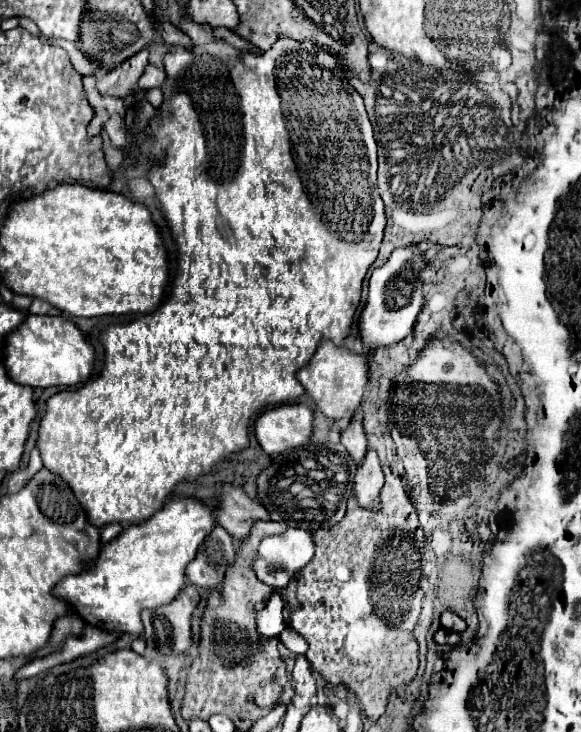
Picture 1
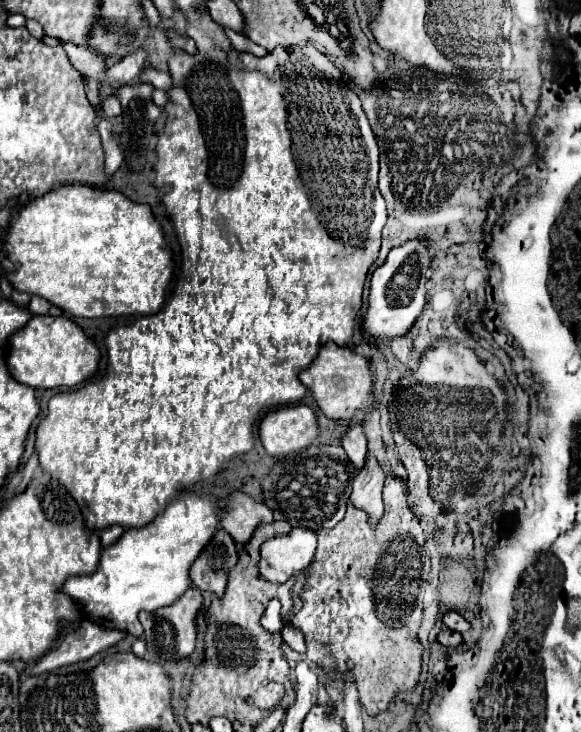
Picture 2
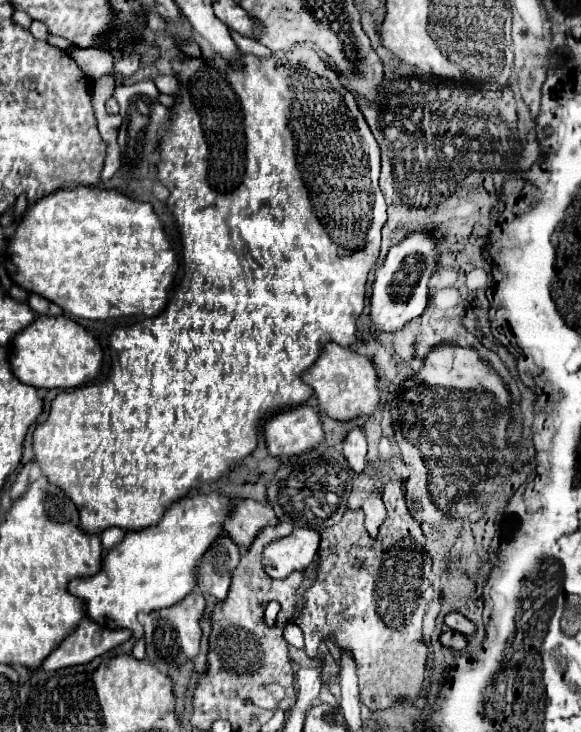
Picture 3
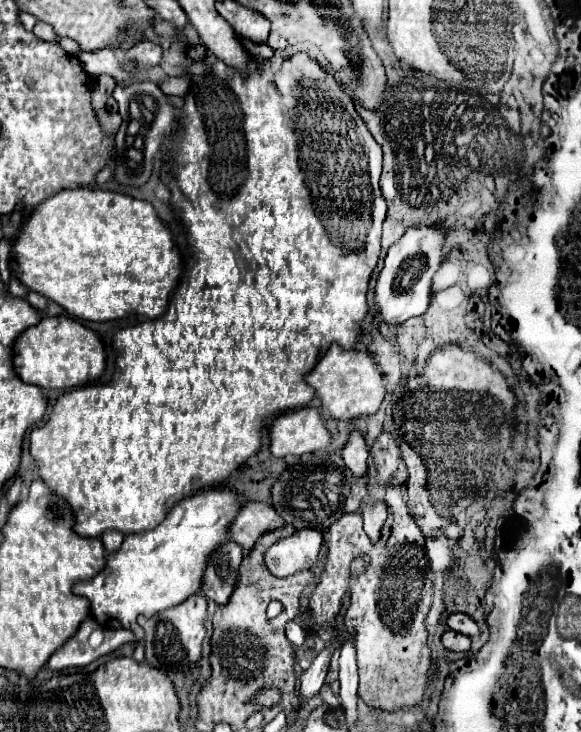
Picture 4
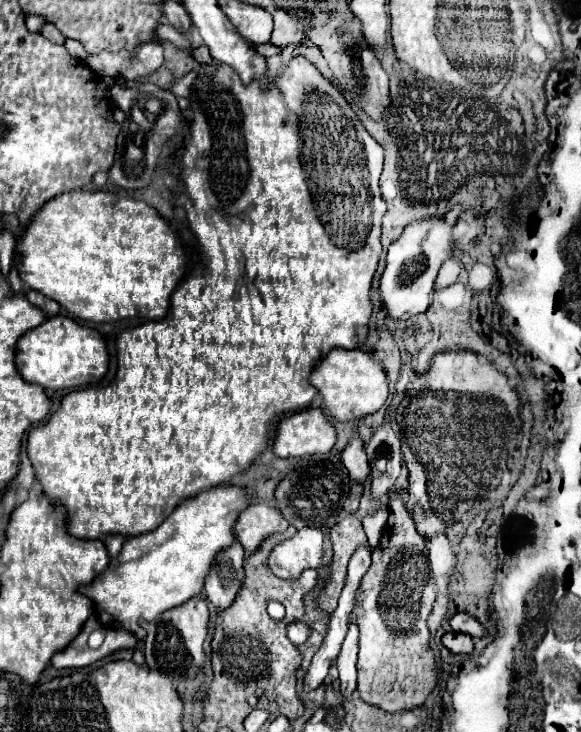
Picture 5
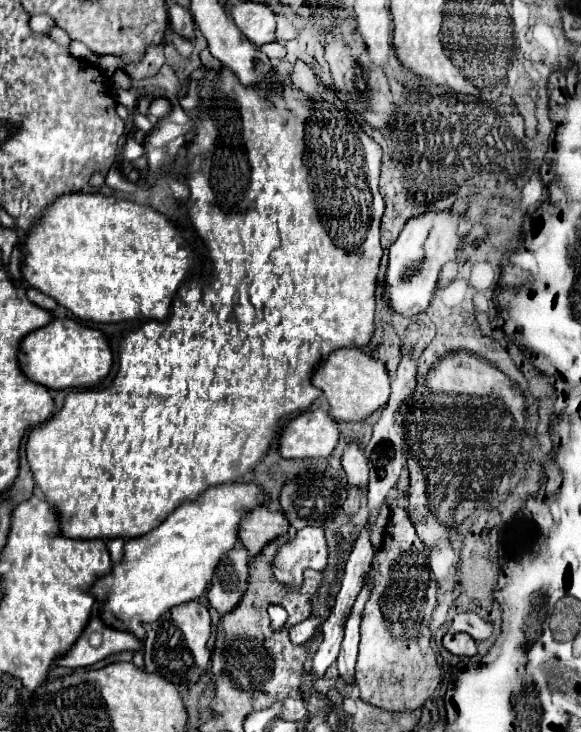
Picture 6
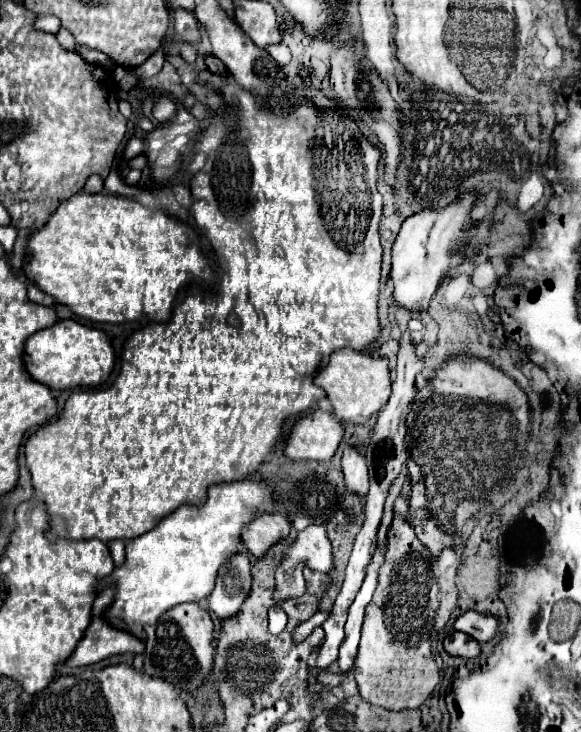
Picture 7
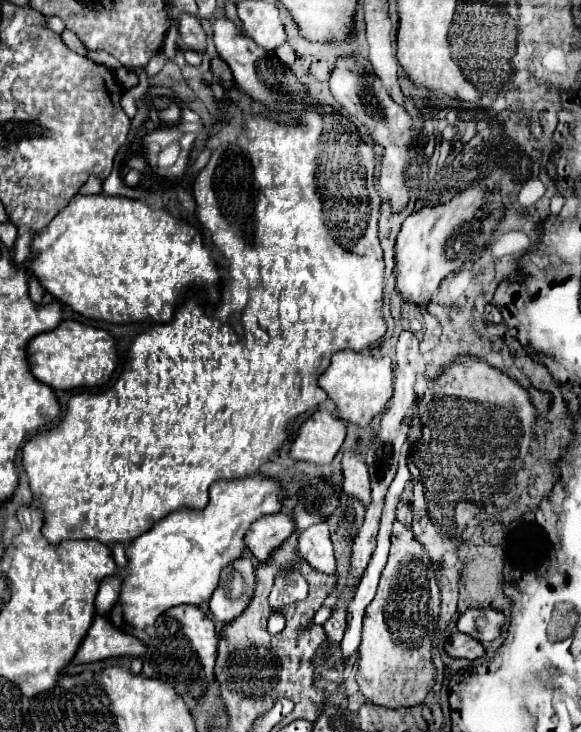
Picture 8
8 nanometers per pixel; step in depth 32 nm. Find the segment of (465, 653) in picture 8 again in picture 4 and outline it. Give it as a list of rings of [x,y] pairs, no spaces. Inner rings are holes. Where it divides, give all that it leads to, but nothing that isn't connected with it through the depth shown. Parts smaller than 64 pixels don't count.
[[[452,630],[444,632],[442,644],[452,652],[468,652],[470,650],[470,638],[464,634],[454,634]]]

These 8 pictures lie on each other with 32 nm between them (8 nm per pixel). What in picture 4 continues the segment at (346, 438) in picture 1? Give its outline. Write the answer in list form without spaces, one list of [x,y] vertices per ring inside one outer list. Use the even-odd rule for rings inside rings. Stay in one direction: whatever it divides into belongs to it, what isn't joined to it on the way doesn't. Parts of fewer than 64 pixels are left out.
[[[352,432],[344,450],[342,450],[342,458],[346,468],[352,472],[352,476],[360,478],[366,476],[368,472],[368,448],[366,442],[362,438],[360,432]]]

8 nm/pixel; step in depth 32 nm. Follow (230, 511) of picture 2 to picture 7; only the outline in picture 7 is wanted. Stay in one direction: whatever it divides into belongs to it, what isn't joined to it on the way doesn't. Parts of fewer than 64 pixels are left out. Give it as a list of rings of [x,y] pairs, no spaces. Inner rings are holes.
[[[260,514],[244,528],[242,542],[252,556],[264,558],[264,552],[272,548],[272,544],[276,544],[280,538],[286,538],[290,534],[290,528],[292,522],[286,514]]]

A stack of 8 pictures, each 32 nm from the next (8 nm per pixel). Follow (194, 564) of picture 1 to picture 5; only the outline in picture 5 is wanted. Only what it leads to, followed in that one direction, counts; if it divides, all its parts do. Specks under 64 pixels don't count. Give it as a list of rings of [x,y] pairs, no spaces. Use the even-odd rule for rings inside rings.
[[[234,542],[228,550],[218,554],[204,586],[206,598],[218,610],[228,608],[228,604],[236,600],[236,592],[240,592],[240,584],[244,584],[244,560],[246,552],[240,542]]]

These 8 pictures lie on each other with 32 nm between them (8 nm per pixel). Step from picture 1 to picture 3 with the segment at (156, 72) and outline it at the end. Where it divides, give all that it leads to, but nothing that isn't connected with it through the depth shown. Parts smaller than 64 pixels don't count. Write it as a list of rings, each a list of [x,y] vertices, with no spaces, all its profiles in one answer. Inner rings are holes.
[[[158,76],[154,82],[162,94],[178,94],[182,88],[182,82],[176,76]]]

